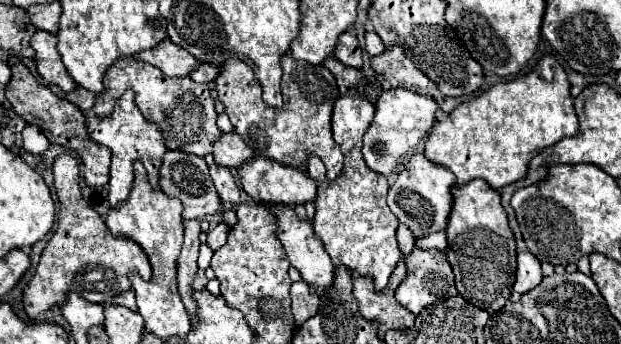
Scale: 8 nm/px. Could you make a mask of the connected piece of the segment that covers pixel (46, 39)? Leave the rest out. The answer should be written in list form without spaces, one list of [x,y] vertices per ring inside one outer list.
[[[36,31],[30,39],[30,47],[36,51],[34,55],[36,69],[46,83],[58,85],[64,93],[76,87],[76,83],[72,81],[72,77],[68,77],[68,71],[60,61],[60,53],[56,49],[56,37],[52,33]]]

